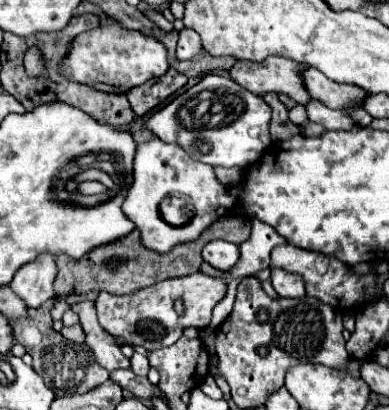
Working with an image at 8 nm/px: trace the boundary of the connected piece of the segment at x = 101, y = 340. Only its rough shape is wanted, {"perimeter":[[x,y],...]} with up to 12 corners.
{"perimeter":[[92,301],[72,305],[86,333],[86,345],[108,369],[128,369],[116,337],[96,319]]}

